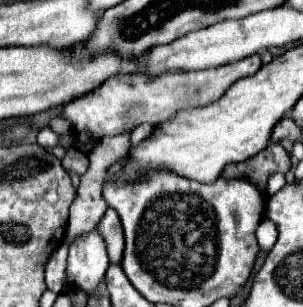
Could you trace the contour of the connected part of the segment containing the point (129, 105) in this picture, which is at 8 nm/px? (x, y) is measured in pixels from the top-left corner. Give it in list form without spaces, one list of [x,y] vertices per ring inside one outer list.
[[[250,55],[242,61],[222,65],[222,67],[212,67],[212,69],[204,69],[204,71],[164,73],[164,75],[152,77],[152,79],[146,75],[122,75],[120,73],[120,75],[114,75],[108,81],[104,81],[92,93],[70,101],[66,105],[62,117],[72,121],[76,131],[90,131],[94,139],[132,131],[140,123],[158,125],[164,119],[170,119],[180,109],[202,107],[202,105],[216,101],[234,81],[238,81],[242,77],[250,77],[260,67],[262,67],[260,55]]]

